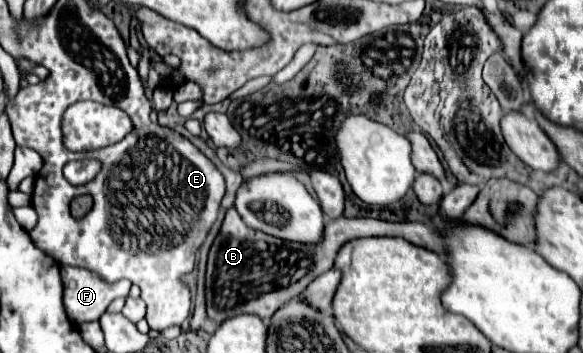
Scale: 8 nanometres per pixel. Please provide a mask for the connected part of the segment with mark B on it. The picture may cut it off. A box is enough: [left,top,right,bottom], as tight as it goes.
[205,207,445,325]

